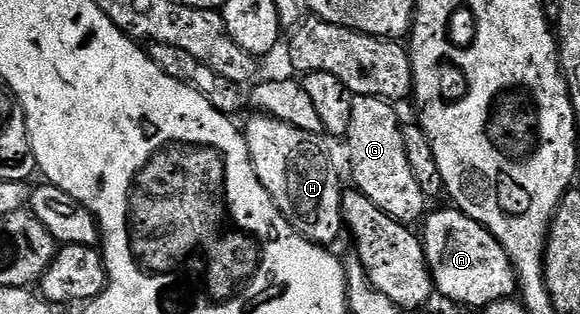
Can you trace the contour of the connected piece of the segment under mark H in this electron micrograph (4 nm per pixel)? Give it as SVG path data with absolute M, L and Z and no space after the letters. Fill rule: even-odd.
M261 113L244 123L244 134L252 169L260 177L260 185L268 189L280 213L309 243L334 245L338 234L343 234L342 193L344 184L338 180L338 171L326 152L322 135L313 135L296 129L271 115Z

